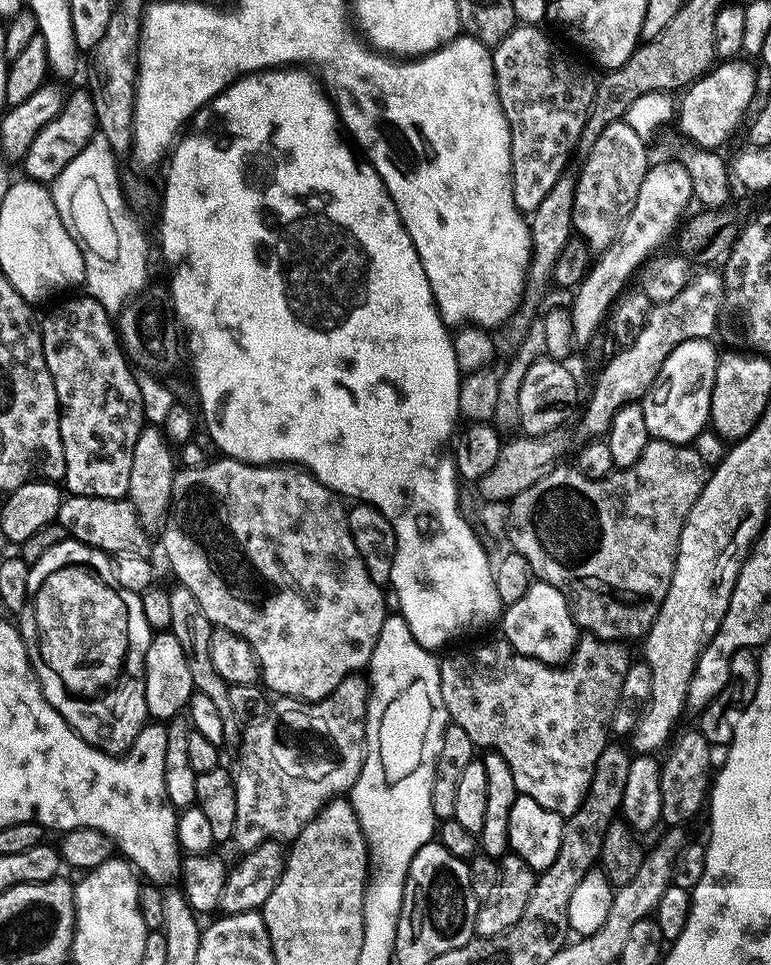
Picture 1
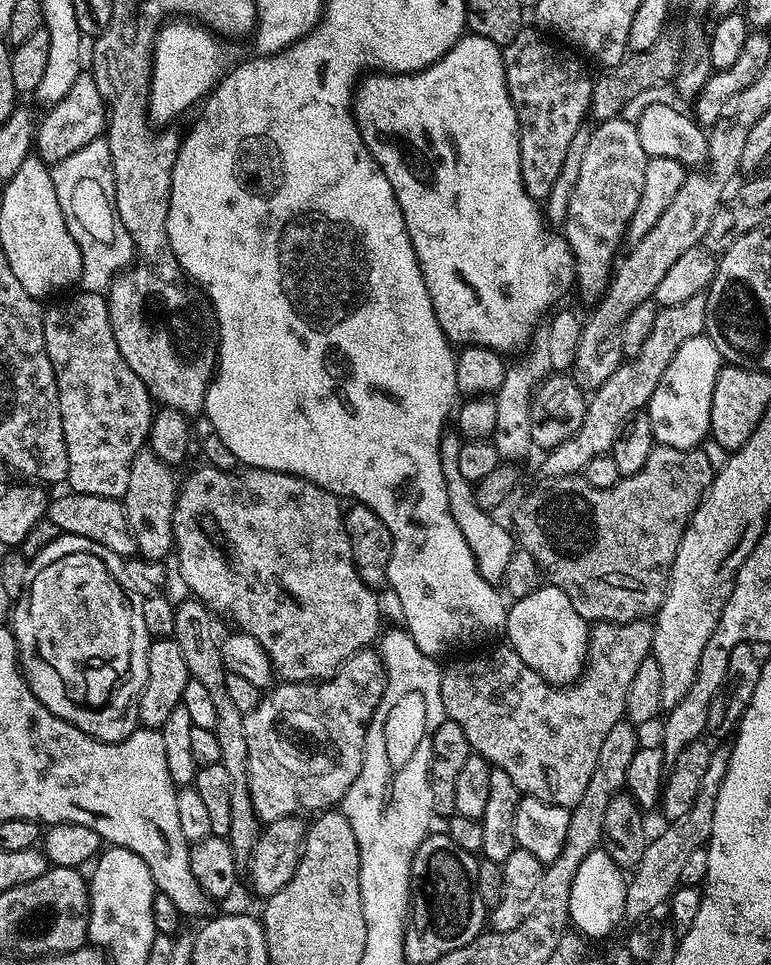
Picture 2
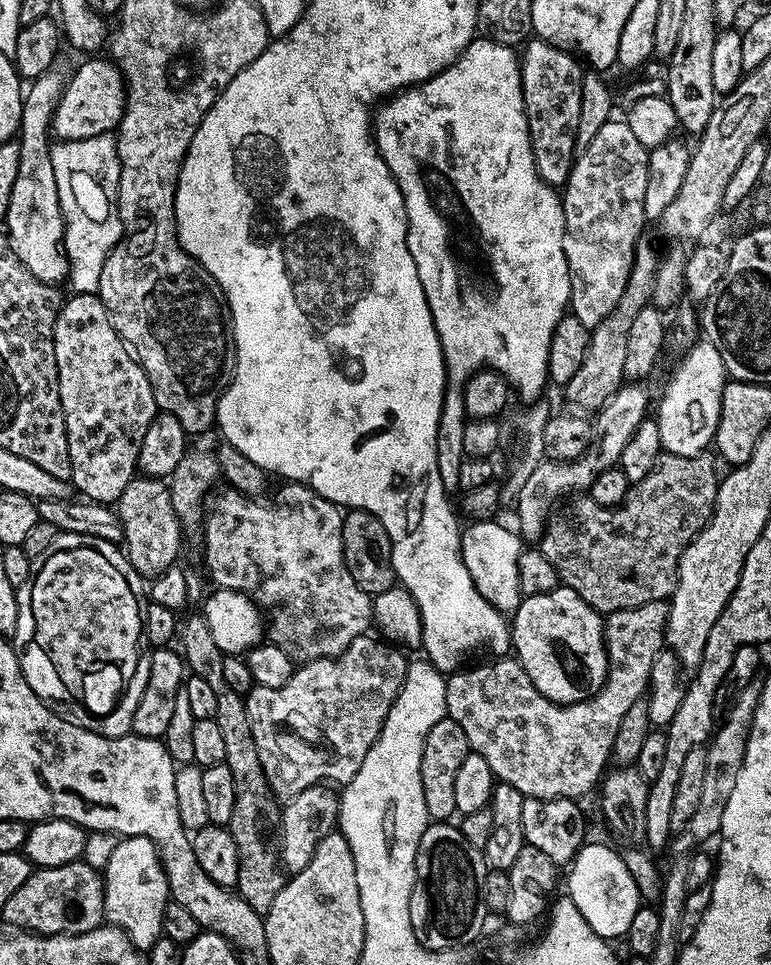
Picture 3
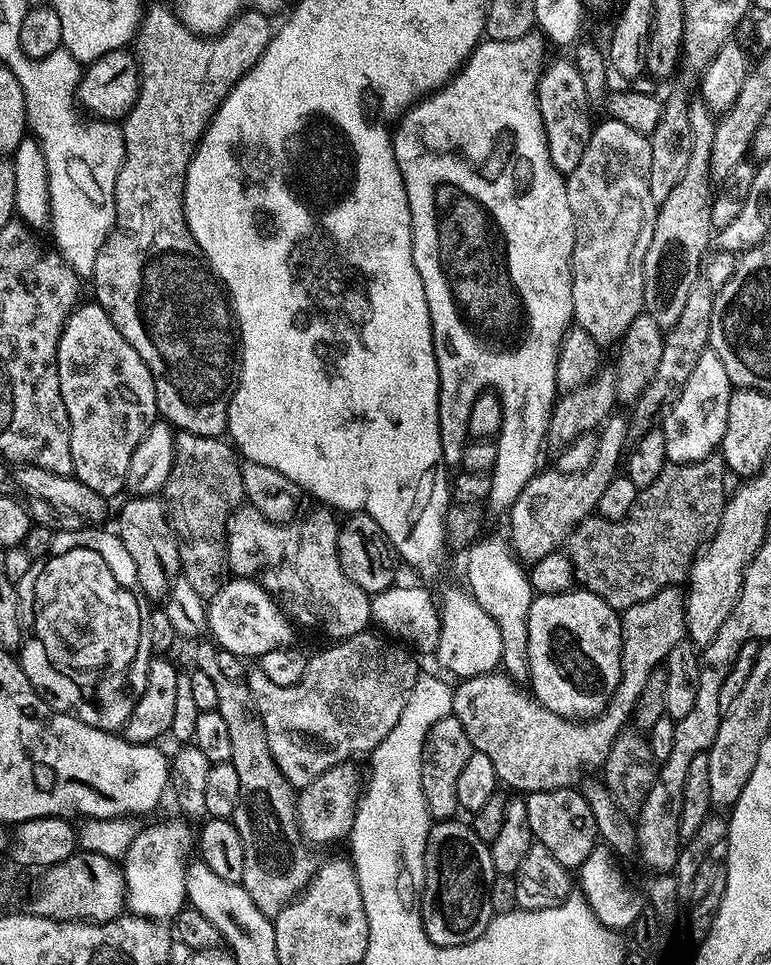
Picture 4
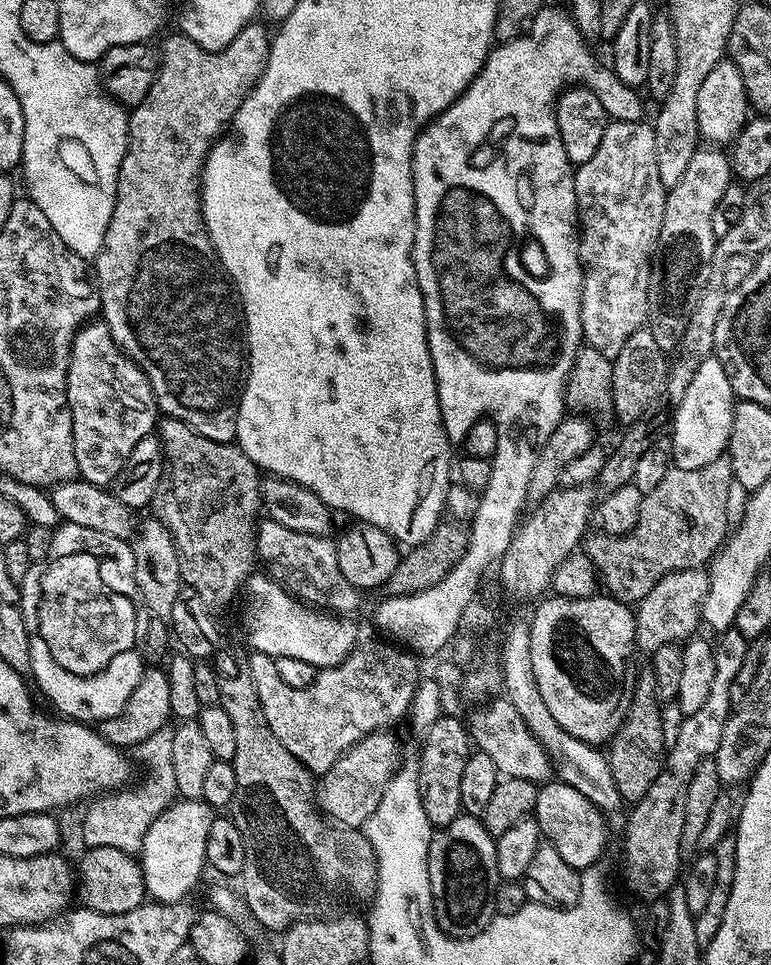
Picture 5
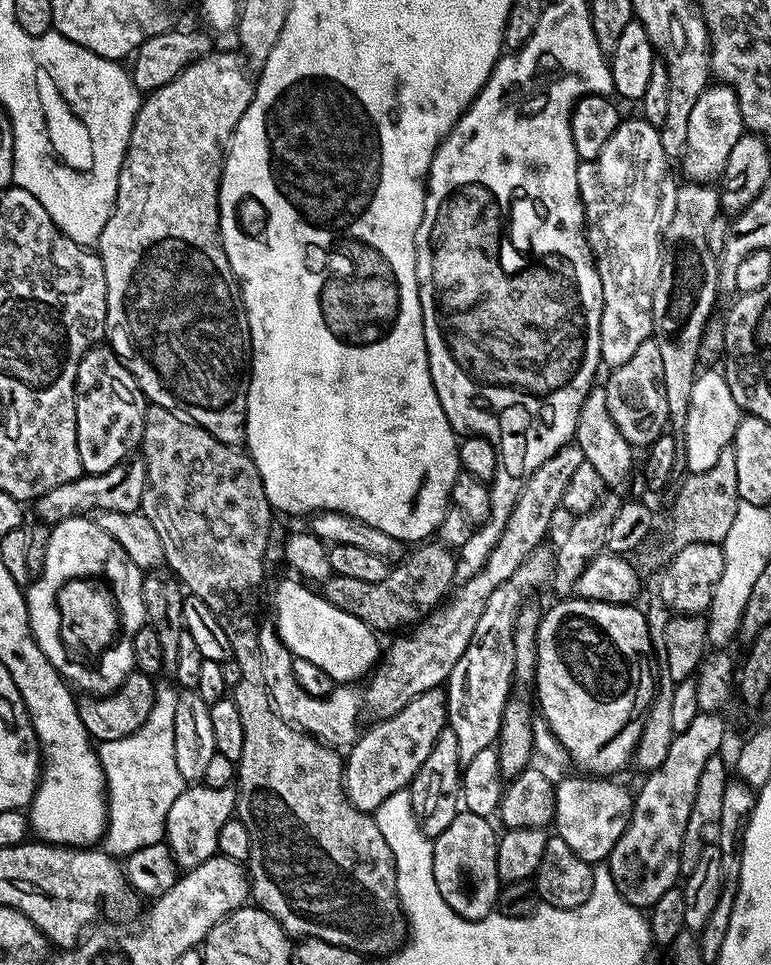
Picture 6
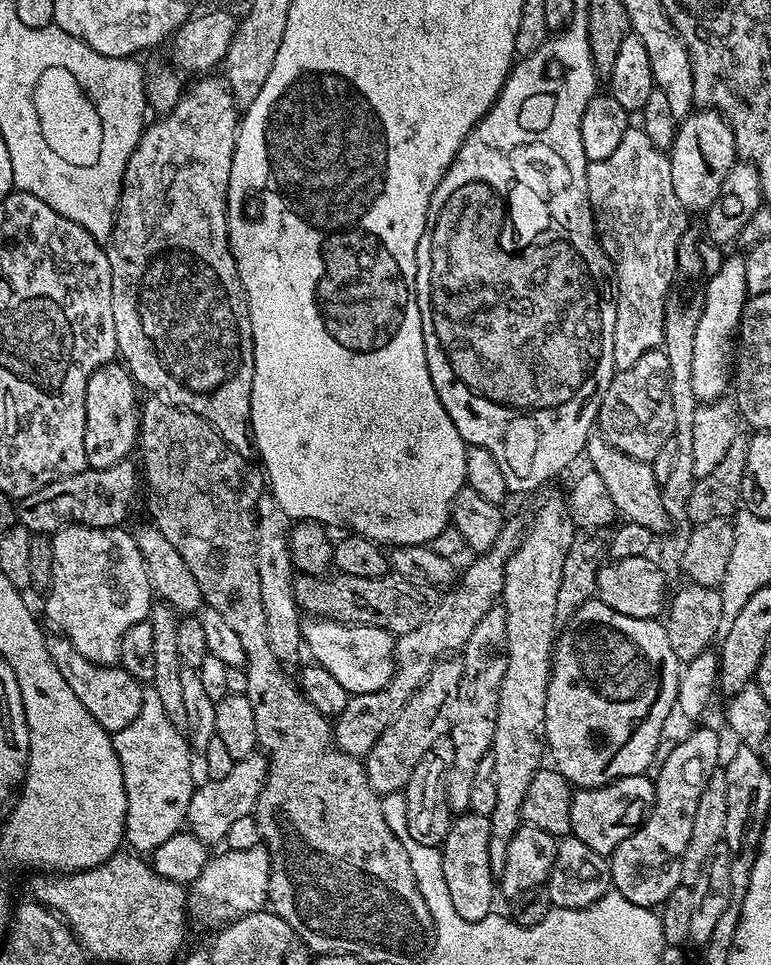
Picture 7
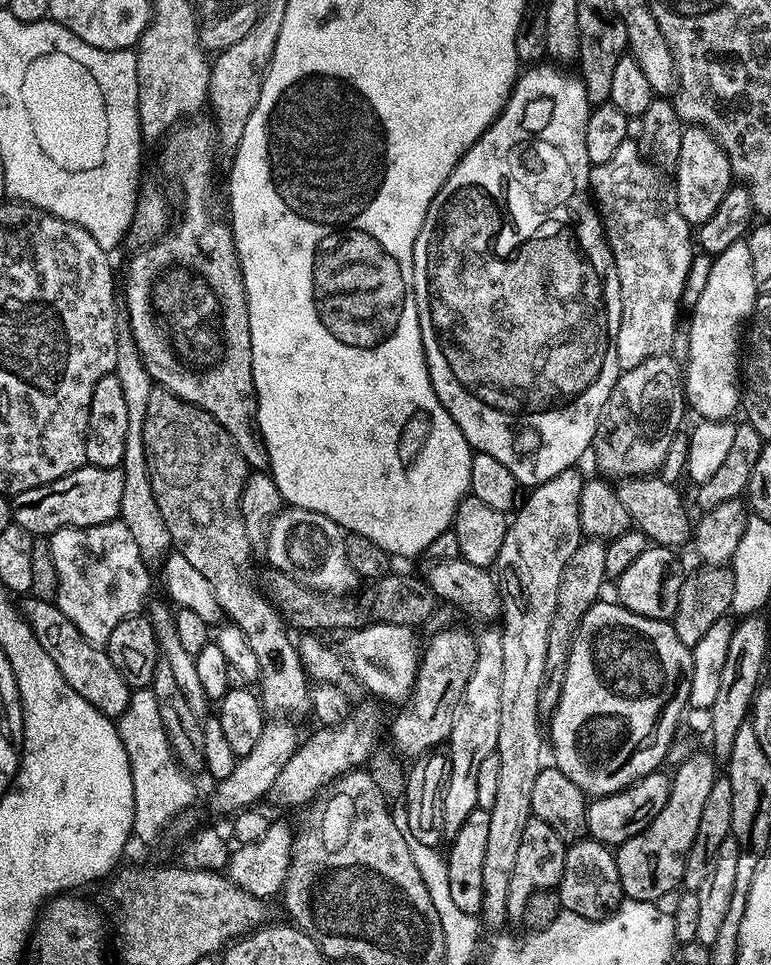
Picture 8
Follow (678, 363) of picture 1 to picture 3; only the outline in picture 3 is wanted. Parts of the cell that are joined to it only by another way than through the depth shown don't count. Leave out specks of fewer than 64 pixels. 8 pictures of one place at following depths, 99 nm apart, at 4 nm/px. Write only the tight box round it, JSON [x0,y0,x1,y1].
[654,339,728,456]

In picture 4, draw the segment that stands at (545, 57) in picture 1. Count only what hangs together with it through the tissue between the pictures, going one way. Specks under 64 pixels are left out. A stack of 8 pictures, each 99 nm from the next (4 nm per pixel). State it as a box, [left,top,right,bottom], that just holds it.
[536,59,594,173]

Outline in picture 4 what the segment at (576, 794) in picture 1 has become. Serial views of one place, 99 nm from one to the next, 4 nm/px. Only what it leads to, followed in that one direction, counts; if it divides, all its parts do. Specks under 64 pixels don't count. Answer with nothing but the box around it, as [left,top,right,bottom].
[452,586,685,794]

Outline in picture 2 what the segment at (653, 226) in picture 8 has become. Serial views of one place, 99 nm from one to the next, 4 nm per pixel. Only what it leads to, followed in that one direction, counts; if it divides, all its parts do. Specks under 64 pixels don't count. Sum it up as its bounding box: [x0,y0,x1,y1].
[562,120,649,300]

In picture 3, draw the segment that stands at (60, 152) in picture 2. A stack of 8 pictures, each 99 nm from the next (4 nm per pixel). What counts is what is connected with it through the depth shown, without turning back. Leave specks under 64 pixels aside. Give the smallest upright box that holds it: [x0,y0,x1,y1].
[51,58,126,141]

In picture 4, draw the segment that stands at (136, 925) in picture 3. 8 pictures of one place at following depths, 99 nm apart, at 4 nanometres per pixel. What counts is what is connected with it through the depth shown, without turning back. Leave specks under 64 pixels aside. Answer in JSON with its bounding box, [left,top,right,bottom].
[122,819,194,922]

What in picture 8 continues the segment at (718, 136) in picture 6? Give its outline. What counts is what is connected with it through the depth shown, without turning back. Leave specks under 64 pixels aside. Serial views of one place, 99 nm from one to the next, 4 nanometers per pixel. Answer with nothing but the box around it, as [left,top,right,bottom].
[674,126,733,226]

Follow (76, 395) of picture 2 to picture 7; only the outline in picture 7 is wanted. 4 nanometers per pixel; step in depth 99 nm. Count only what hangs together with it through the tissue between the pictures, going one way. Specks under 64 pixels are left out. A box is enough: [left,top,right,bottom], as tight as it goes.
[86,363,141,469]

